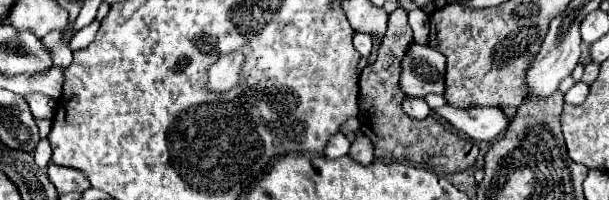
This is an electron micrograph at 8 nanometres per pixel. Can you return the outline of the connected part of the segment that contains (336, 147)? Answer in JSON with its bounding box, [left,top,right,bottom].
[324,132,350,158]

